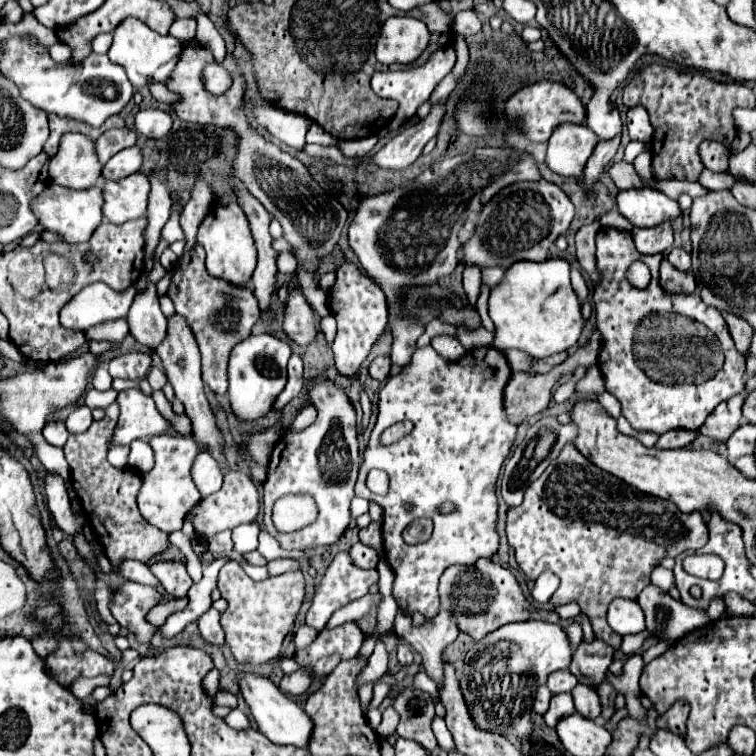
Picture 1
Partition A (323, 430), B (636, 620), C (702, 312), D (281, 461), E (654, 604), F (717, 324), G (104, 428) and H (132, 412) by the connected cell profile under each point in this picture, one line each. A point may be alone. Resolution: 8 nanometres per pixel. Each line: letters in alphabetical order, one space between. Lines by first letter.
A D
B
C F
E
G
H

